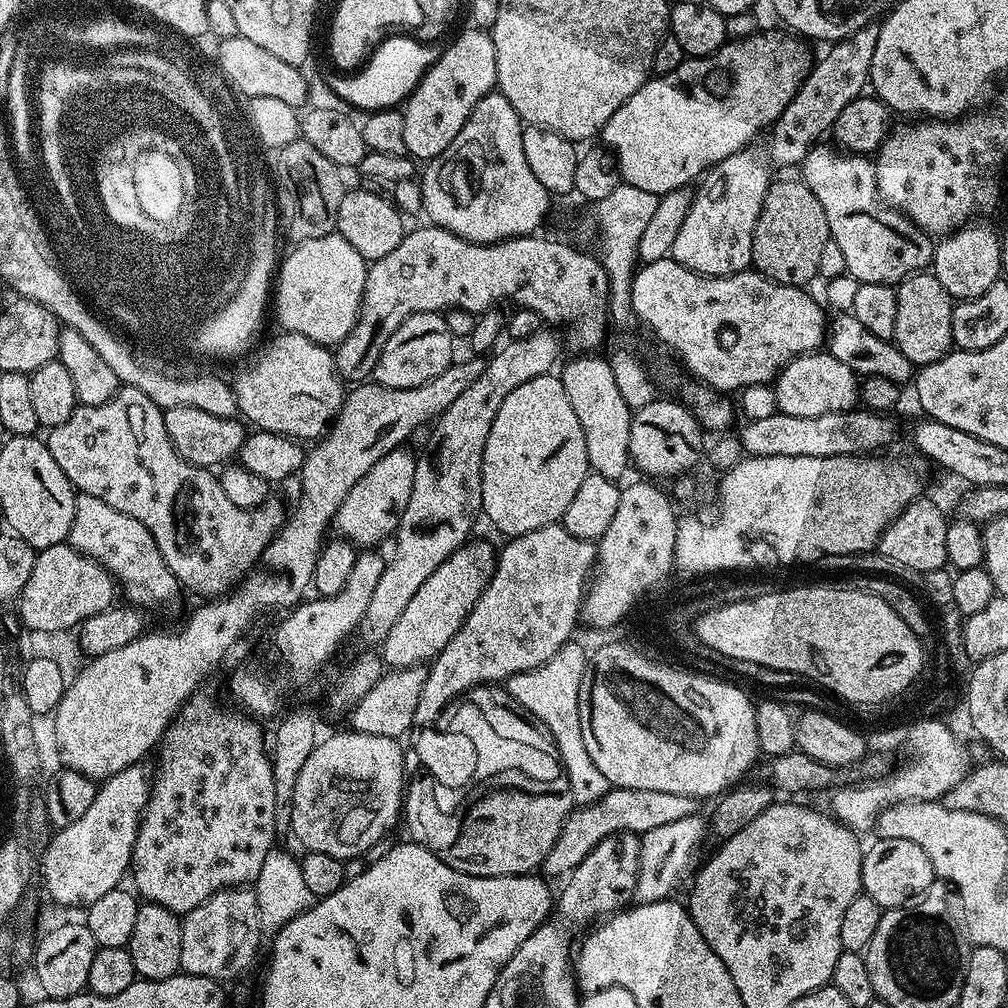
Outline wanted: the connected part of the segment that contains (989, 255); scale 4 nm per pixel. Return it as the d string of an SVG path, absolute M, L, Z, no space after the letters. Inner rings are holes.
M969 222L962 228L957 228L954 232L949 232L943 237L944 240L935 245L932 253L932 263L930 271L932 275L938 278L938 282L942 282L942 286L946 290L946 294L950 294L953 301L969 300L970 298L978 298L978 294L986 294L986 290L990 290L990 286L994 286L996 280L1001 279L1001 237L995 236L984 222Z

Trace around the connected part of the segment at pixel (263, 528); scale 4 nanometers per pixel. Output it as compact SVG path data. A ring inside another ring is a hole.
M124 386L106 402L77 406L70 414L70 418L66 418L66 422L62 422L57 428L53 428L47 433L46 443L50 454L54 454L54 462L58 462L59 468L62 469L62 474L66 474L66 478L70 478L70 482L77 493L93 496L94 498L102 498L102 502L106 502L106 506L114 506L114 510L118 510L122 514L142 522L142 526L146 526L146 530L150 530L150 534L154 538L154 542L158 546L166 566L170 566L174 578L185 589L189 588L190 591L204 596L200 598L219 598L225 595L256 563L256 559L263 554L268 543L276 537L276 533L280 531L286 519L286 512L280 509L280 504L275 498L265 500L259 508L234 506L234 502L230 502L230 498L226 498L226 494L222 494L222 486L219 479L209 469L200 468L196 464L186 462L176 453L170 438L166 434L163 411L150 397L142 394L142 390L137 388Z

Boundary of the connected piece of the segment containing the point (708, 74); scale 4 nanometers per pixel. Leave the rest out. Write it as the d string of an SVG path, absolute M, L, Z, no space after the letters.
M764 30L757 31L744 39L729 39L714 54L685 58L678 66L678 70L674 70L665 76L652 76L641 88L634 90L634 94L630 94L630 98L626 98L626 102L622 106L618 106L618 110L614 110L614 114L610 114L610 122L606 122L602 133L603 143L608 151L616 157L616 165L620 168L621 181L630 186L638 186L641 190L650 191L659 198L670 190L689 187L697 177L707 172L718 162L722 162L722 158L730 158L730 154L740 152L743 148L749 147L755 141L752 139L760 131L763 133L765 130L771 129L773 122L780 117L782 110L786 110L786 106L794 98L794 94L802 86L802 82L812 71L814 63L814 56L808 53L807 46L809 47L809 45L803 39L791 39L783 40L778 33L764 32Z

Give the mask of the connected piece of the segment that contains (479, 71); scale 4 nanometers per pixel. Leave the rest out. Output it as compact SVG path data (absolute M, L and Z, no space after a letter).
M469 27L445 52L441 51L424 71L416 89L403 101L406 153L417 162L427 162L440 156L458 130L466 126L466 118L486 93L496 88L494 42L487 31Z

